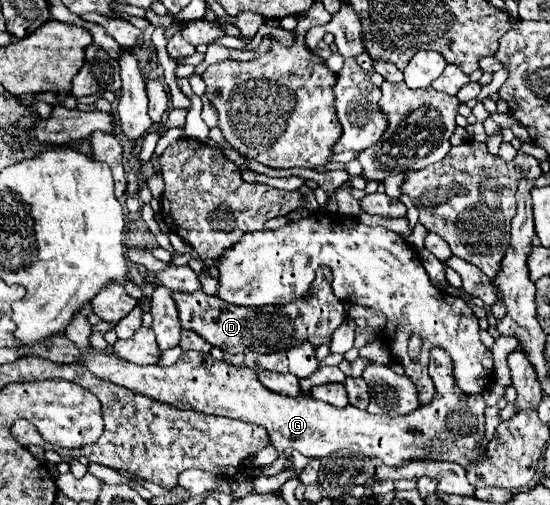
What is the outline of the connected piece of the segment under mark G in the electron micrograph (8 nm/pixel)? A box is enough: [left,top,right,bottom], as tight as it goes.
[77,348,487,468]

